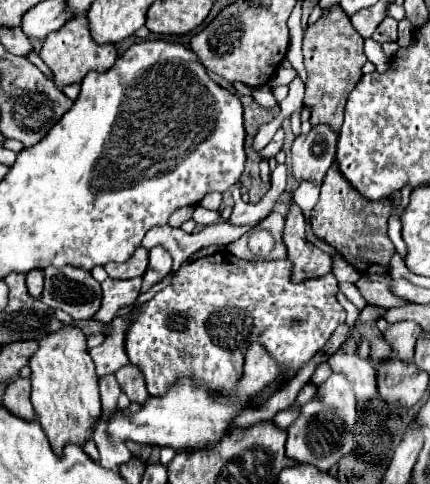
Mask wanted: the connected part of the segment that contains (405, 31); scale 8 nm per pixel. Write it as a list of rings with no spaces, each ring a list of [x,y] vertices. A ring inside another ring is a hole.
[[[402,20],[402,22],[398,24],[398,46],[400,46],[400,48],[406,48],[406,46],[410,44],[412,32],[414,32],[414,28],[412,28],[412,24],[410,24],[408,20]]]

